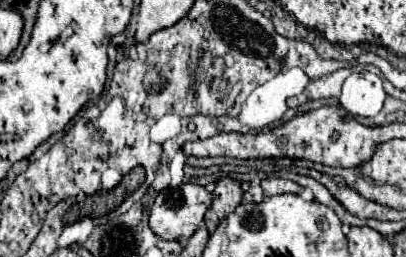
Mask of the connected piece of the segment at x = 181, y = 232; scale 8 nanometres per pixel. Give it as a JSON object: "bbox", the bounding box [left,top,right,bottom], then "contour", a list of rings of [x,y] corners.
{"bbox":[149,183,211,241],"contour":[[[183,183],[173,189],[159,191],[151,207],[149,225],[153,233],[165,241],[191,237],[209,207],[211,193],[207,193],[205,187]]]}

